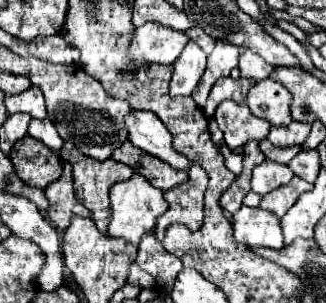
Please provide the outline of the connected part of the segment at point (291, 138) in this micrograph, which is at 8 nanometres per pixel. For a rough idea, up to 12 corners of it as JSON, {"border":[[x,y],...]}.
{"border":[[298,121],[270,129],[268,141],[276,147],[302,145],[310,125]]}

